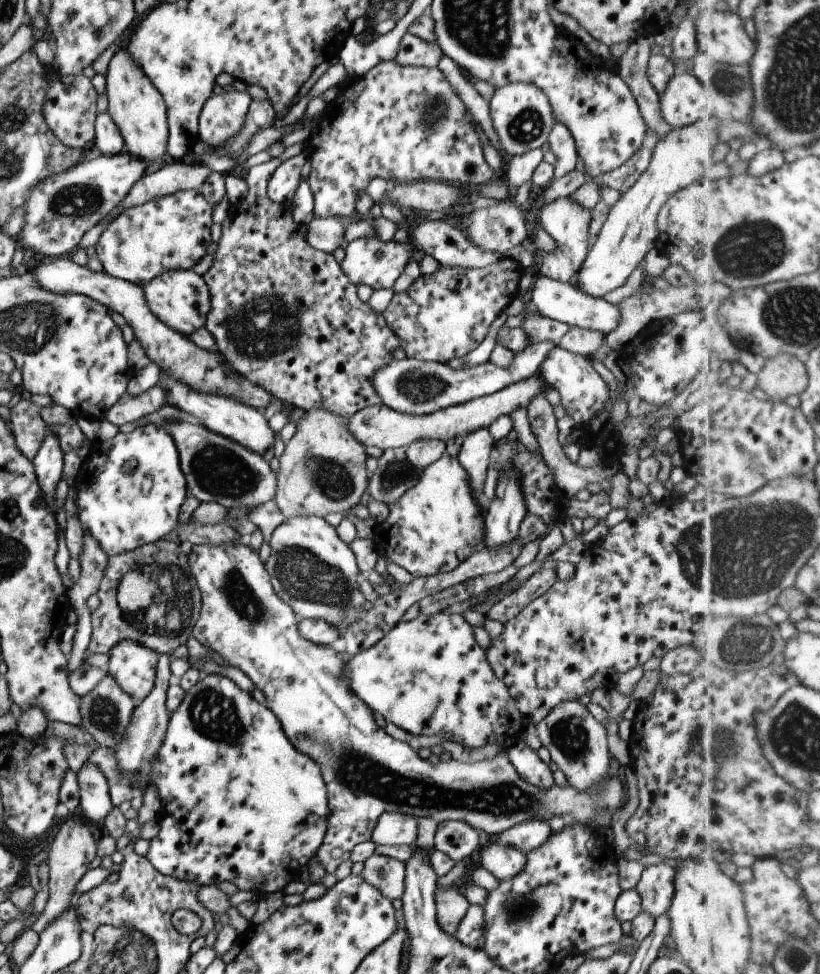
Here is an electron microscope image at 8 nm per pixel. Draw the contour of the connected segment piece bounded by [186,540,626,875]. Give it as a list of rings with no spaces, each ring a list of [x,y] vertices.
[[[245,540],[222,546],[201,544],[186,547],[190,574],[201,592],[201,613],[190,634],[202,646],[214,650],[220,658],[224,658],[224,662],[240,668],[252,680],[252,684],[262,690],[267,707],[280,721],[282,730],[292,746],[314,762],[318,762],[320,766],[328,791],[328,826],[317,856],[326,873],[334,875],[338,866],[350,858],[350,852],[356,844],[370,841],[372,830],[384,812],[433,818],[437,823],[449,820],[464,821],[476,830],[483,830],[493,839],[528,820],[550,823],[554,817],[561,817],[568,826],[588,826],[596,834],[603,834],[613,842],[612,825],[594,826],[599,814],[615,815],[626,802],[623,768],[613,755],[610,776],[600,784],[600,788],[592,788],[586,792],[578,792],[570,784],[552,784],[548,790],[528,784],[520,778],[508,758],[507,751],[481,761],[464,762],[451,759],[438,765],[432,764],[427,759],[422,759],[408,742],[400,742],[378,727],[372,710],[350,690],[350,680],[344,676],[344,666],[347,662],[344,661],[342,652],[337,652],[332,646],[314,644],[300,636],[296,612],[292,610],[292,606],[278,598],[270,582],[271,576],[262,565],[259,552],[252,550]]]

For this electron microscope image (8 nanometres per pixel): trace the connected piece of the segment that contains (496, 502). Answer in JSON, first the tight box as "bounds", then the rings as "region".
{"bounds":[484,474,527,548],"region":[[[500,474],[495,497],[484,517],[484,544],[486,548],[500,548],[519,536],[520,525],[527,515],[520,474]]]}

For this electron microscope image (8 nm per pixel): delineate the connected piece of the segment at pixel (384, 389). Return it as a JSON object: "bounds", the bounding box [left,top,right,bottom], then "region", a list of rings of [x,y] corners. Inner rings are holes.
{"bounds":[372,340,556,415],"region":[[[546,340],[546,342],[538,342],[536,344],[532,343],[526,346],[526,350],[514,354],[512,364],[510,364],[508,368],[499,367],[491,361],[487,361],[476,366],[466,368],[462,367],[460,370],[456,370],[448,366],[446,363],[422,361],[410,357],[402,358],[402,360],[396,359],[376,371],[374,378],[372,378],[372,386],[374,386],[376,394],[378,394],[382,399],[383,404],[392,408],[392,410],[404,414],[426,415],[440,409],[462,404],[472,399],[494,394],[496,391],[500,391],[506,386],[512,386],[512,384],[516,384],[516,382],[520,382],[520,380],[530,378],[532,374],[537,374],[539,372],[540,364],[542,364],[544,358],[550,354],[550,350],[556,348],[556,345],[556,342],[550,342],[550,340]]]}

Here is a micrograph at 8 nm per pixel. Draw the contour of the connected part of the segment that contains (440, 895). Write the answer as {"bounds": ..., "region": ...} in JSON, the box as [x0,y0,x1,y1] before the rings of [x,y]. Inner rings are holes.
{"bounds":[436,887,470,935],"region":[[[455,887],[438,888],[436,894],[436,922],[446,934],[455,935],[462,918],[466,916],[470,902],[465,895],[460,894]]]}

